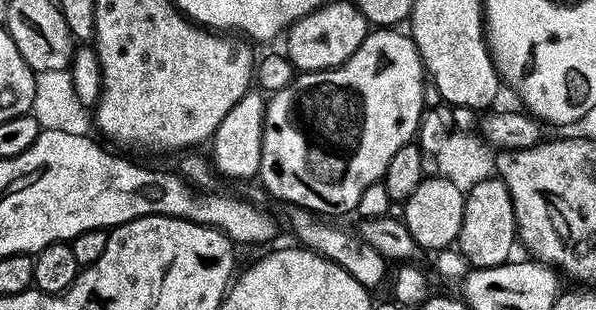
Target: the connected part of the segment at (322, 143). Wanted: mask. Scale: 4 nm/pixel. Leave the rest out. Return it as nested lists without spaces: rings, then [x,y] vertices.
[[[375,28],[370,36],[352,55],[352,59],[346,61],[345,65],[341,65],[338,69],[328,69],[325,73],[302,73],[295,76],[292,87],[288,87],[284,91],[273,94],[269,98],[269,103],[264,109],[263,120],[263,155],[257,176],[262,179],[262,185],[275,197],[278,201],[287,201],[290,207],[294,209],[305,209],[308,213],[321,215],[326,219],[338,219],[341,213],[350,213],[362,200],[366,197],[366,192],[373,187],[374,184],[381,182],[386,176],[388,167],[392,163],[392,159],[396,155],[396,151],[400,151],[400,147],[411,144],[419,136],[419,125],[422,122],[423,114],[428,109],[426,104],[426,85],[428,89],[428,74],[426,66],[422,64],[422,56],[416,47],[413,36],[407,35],[405,32],[393,29]]]

